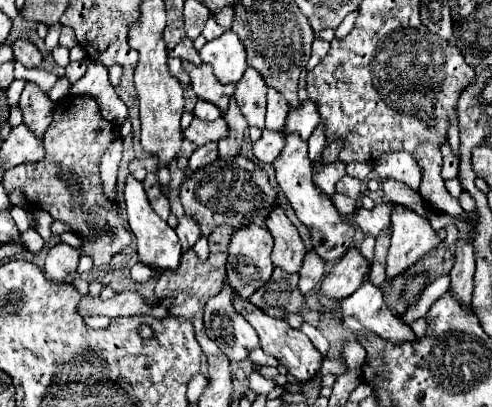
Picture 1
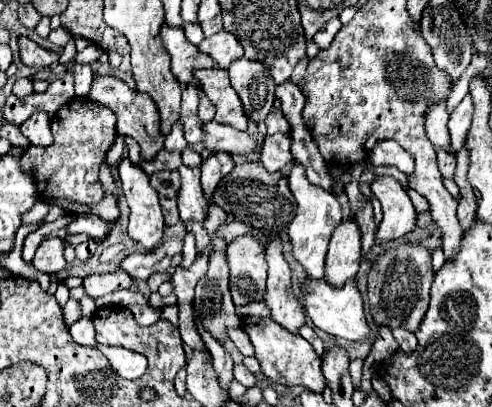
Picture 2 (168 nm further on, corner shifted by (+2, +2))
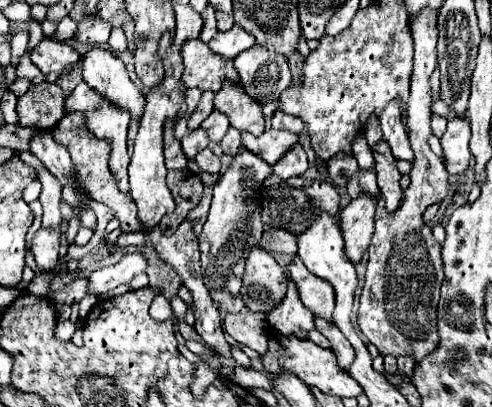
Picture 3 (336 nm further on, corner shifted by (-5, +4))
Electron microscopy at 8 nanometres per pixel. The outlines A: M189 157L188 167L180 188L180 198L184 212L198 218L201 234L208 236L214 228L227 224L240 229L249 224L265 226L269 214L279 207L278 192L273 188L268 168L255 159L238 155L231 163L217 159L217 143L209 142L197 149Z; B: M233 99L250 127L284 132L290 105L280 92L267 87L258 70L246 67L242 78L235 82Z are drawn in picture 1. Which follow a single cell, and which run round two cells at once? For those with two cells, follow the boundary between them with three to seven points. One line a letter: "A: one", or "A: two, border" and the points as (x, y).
A: two, border (216, 160), (200, 168), (185, 177)
B: two, border (267, 87), (266, 111), (264, 114), (265, 128)

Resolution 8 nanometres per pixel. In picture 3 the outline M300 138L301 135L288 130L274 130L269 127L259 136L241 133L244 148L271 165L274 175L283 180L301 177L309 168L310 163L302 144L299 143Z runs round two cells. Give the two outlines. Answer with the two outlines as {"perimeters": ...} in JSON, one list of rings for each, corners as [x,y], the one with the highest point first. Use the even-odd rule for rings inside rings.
{"perimeters":[[[[269,127],[259,136],[248,132],[241,133],[241,143],[244,148],[260,156],[271,167],[296,146],[300,138],[301,135],[288,132],[288,130],[274,130]]],[[[297,143],[296,146],[291,148],[272,167],[274,175],[287,180],[288,178],[303,176],[307,168],[309,168],[309,164],[302,144]]]]}

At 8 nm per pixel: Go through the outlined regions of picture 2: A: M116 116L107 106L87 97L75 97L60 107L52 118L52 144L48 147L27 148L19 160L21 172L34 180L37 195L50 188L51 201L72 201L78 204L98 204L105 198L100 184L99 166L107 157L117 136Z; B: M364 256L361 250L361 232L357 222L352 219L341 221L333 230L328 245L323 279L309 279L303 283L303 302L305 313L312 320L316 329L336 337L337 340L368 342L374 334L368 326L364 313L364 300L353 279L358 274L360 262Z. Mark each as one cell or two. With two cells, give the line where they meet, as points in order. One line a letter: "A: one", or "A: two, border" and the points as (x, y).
A: one
B: two, border (322, 279), (335, 286), (340, 286), (345, 281), (352, 281)

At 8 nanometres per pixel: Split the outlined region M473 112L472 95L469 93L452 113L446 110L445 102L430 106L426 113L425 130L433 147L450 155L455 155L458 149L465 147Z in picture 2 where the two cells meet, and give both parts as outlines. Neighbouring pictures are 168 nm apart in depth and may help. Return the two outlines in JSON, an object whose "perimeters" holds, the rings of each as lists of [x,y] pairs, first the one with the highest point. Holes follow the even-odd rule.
{"perimeters":[[[[466,94],[462,102],[449,113],[447,127],[449,130],[450,148],[453,150],[453,155],[458,152],[458,149],[465,147],[465,141],[468,129],[471,126],[473,118],[473,101],[472,95]]],[[[445,102],[430,106],[428,113],[426,113],[425,130],[433,147],[438,147],[453,155],[453,150],[450,148],[448,120],[449,113],[446,110]]]]}

